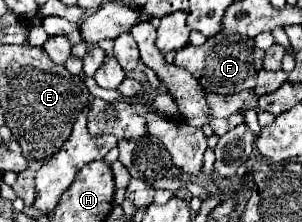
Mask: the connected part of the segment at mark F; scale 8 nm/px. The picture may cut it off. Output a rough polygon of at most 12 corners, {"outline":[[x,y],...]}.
{"outline":[[220,35],[176,51],[206,91],[254,89],[264,51]]}

